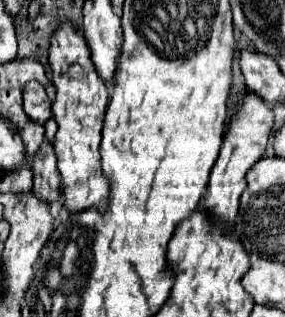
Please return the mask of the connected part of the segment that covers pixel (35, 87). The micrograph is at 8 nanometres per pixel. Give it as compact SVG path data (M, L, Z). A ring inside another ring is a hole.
M27 82L23 88L23 108L31 120L45 124L51 116L51 100L39 82Z

